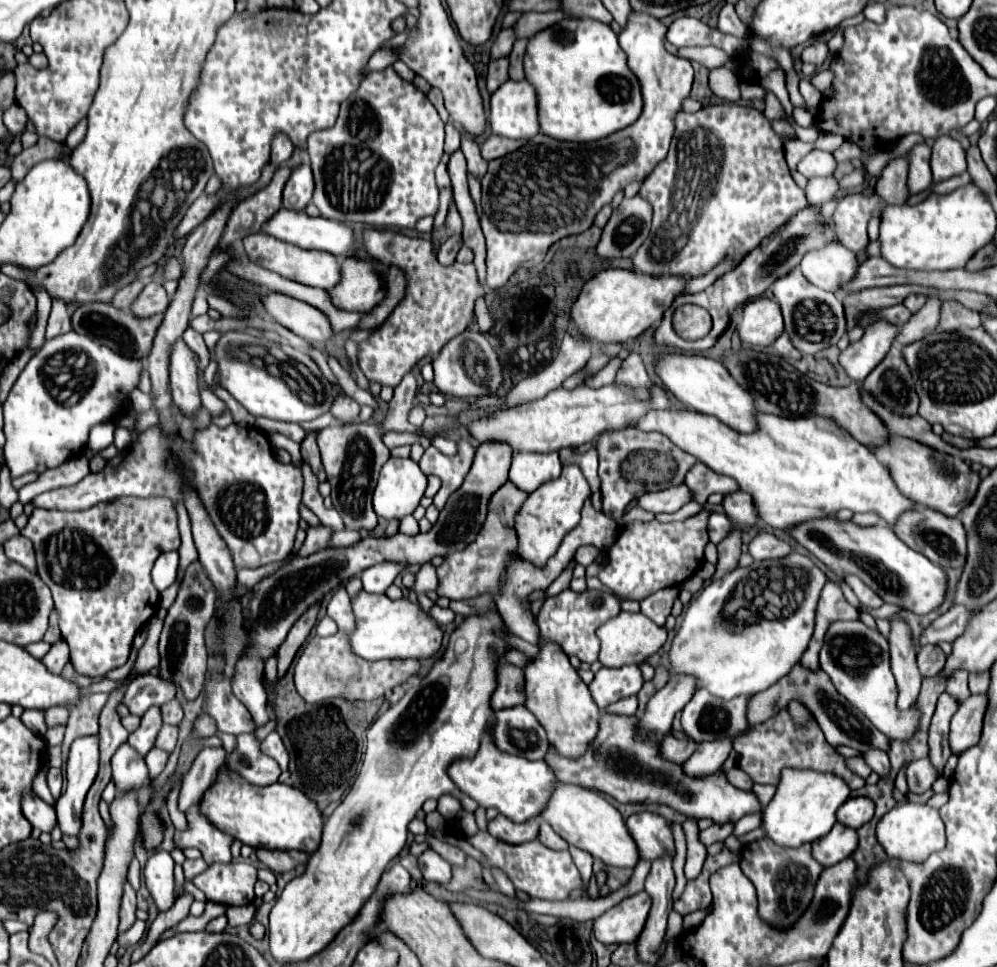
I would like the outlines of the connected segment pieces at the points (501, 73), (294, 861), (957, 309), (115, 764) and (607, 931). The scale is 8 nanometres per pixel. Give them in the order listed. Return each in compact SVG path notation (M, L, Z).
M508 57L494 59L488 65L488 91L494 93L504 81L508 81Z
M256 849L256 855L258 855L258 859L260 859L268 869L272 869L274 873L290 871L290 869L294 869L298 863L308 861L308 855L306 855L306 853L296 853L296 851L280 853L280 849Z
M944 301L942 315L940 315L940 327L944 331L976 328L981 323L981 315L972 309L964 309L964 305L960 305L960 301Z
M128 743L120 745L112 757L112 779L118 793L126 789L140 789L150 781L144 757L140 757L140 753L136 753L136 749L132 749Z
M640 891L612 909L608 909L604 915L600 915L594 921L594 935L600 943L634 943L644 929L648 911L650 911L650 895L646 891Z

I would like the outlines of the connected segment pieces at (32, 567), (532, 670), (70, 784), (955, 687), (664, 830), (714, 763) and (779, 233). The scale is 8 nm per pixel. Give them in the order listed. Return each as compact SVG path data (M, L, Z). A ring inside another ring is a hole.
M18 535L18 537L12 537L4 543L4 551L6 555L20 563L22 567L26 567L28 571L36 573L36 559L34 559L34 547L32 547L32 541L28 541L26 537Z
M540 643L540 653L528 667L524 667L524 675L526 707L534 713L538 723L544 725L550 745L554 745L564 757L580 757L588 743L596 737L600 717L600 709L592 701L588 685L578 677L576 669L558 645Z
M80 737L72 743L66 763L66 791L56 801L56 815L62 833L78 835L82 825L82 805L100 763L100 745L96 737Z
M960 669L960 673L952 673L952 677L948 679L946 691L956 697L958 701L964 701L970 691L968 691L968 673L964 673L964 669Z
M650 811L634 813L626 819L626 825L640 849L640 859L656 861L656 857L664 857L664 853L672 853L672 857L676 855L672 831L662 815Z
M732 737L732 741L704 741L704 743L700 743L698 749L694 751L694 755L682 765L684 771L690 777L702 777L702 775L710 775L710 773L718 771L722 767L724 759L728 759L734 739L736 737Z
M808 205L804 211L796 213L796 217L792 217L792 221L788 221L788 225L784 225L784 229L776 229L776 233L772 233L770 237L766 237L756 249L752 249L752 253L748 257L744 257L744 261L732 269L730 273L722 275L720 279L716 279L708 289L694 293L694 295L682 295L678 297L672 307L664 313L664 319L660 323L660 327L656 329L656 343L658 345L670 345L670 347L680 347L682 351L688 353L700 353L704 349L710 349L718 335L722 335L722 331L728 327L730 321L730 307L738 307L742 301L750 301L756 297L762 297L770 285L784 277L788 271L792 271L804 257L804 253L812 251L812 249L820 249L820 245L828 245L828 241L838 241L836 233L832 233L832 223L824 223L822 215L820 215L820 207L812 207ZM686 303L694 303L704 307L710 315L712 315L712 331L698 341L686 341L682 337L676 335L676 331L672 329L672 313L676 307L686 305Z

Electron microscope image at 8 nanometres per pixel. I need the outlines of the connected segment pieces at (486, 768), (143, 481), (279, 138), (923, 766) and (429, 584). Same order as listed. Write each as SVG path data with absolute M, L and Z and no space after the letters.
M492 725L484 731L484 741L480 743L480 749L476 757L468 761L452 761L452 767L448 767L448 775L452 777L454 785L472 797L482 807L494 807L508 819L522 823L530 817L538 817L540 811L546 807L546 801L552 791L552 783L556 781L552 769L544 761L528 761L524 757L508 755L496 747L492 739Z
M154 425L140 435L130 451L110 459L102 471L86 475L76 485L58 487L34 497L34 505L42 509L80 511L100 501L130 495L162 495L172 501L182 501L184 485L198 489L210 519L234 557L236 569L256 569L282 561L292 553L300 521L302 473L292 463L280 463L266 435L256 427L230 425L220 429L210 425L196 433L194 443L186 443L182 437L170 443L162 437L160 427Z
M276 133L276 137L272 139L272 157L270 163L280 165L286 159L290 159L290 155L294 153L294 145L288 137L284 137L284 133Z
M918 759L908 765L908 787L912 793L924 793L932 787L932 783L938 779L936 769L932 769L932 763L928 759Z
M426 563L420 567L418 575L416 575L416 585L414 591L416 593L424 593L424 591L434 591L438 587L438 577L436 577L436 567L432 563Z

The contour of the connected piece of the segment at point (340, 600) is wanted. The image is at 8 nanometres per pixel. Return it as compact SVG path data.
M340 585L328 603L328 615L336 621L338 633L332 637L314 637L304 647L296 667L294 667L294 683L300 697L308 703L318 703L330 697L344 697L344 699L360 699L372 701L384 697L386 691L402 687L410 677L420 673L420 661L416 659L390 659L390 661L366 661L352 653L348 647L348 633L356 629L356 619L352 613L350 597Z

